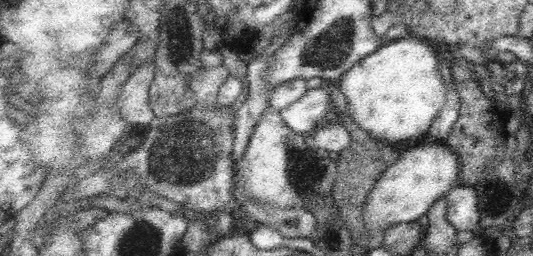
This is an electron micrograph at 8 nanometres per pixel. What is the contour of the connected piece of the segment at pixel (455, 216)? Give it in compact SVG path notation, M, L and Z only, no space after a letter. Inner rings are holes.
M456 184L448 192L446 218L457 231L475 232L480 229L477 190Z

